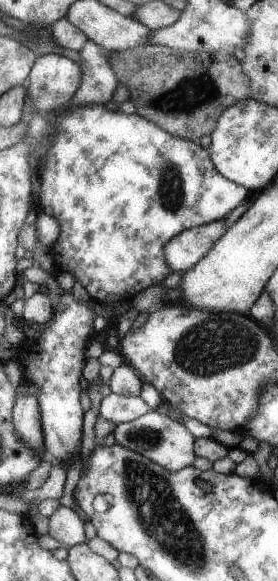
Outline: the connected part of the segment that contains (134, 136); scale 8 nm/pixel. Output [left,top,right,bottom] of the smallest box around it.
[39,106,249,304]

